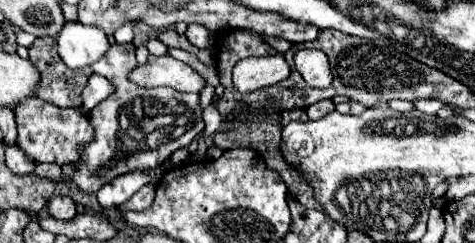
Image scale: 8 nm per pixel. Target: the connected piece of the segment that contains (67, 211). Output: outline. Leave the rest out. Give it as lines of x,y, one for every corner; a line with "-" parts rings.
55,195
51,197
49,201
49,213
55,217
55,219
73,219
77,215
75,211
75,201
67,195

